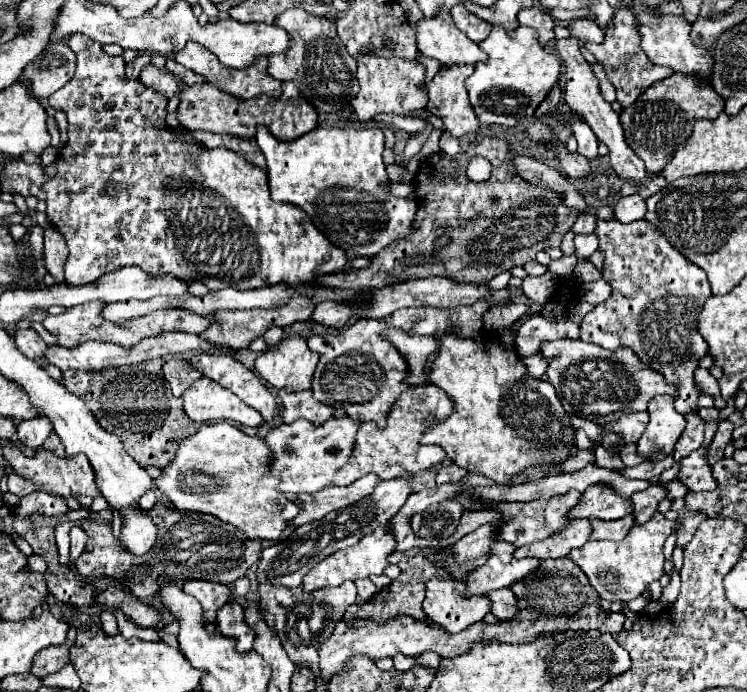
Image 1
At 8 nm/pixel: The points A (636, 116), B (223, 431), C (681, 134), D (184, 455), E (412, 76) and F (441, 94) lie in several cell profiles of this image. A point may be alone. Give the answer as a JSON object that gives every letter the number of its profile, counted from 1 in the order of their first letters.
{"A":1,"B":2,"C":1,"D":2,"E":3,"F":4}

